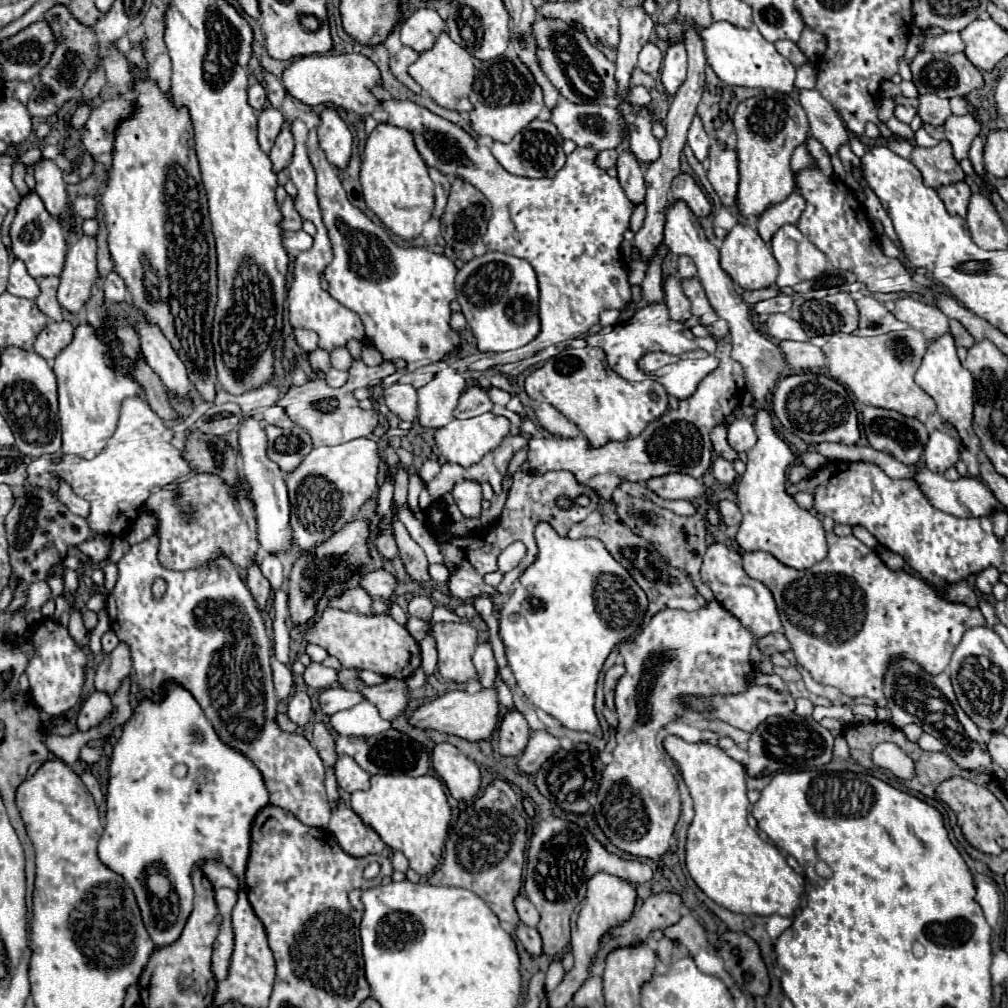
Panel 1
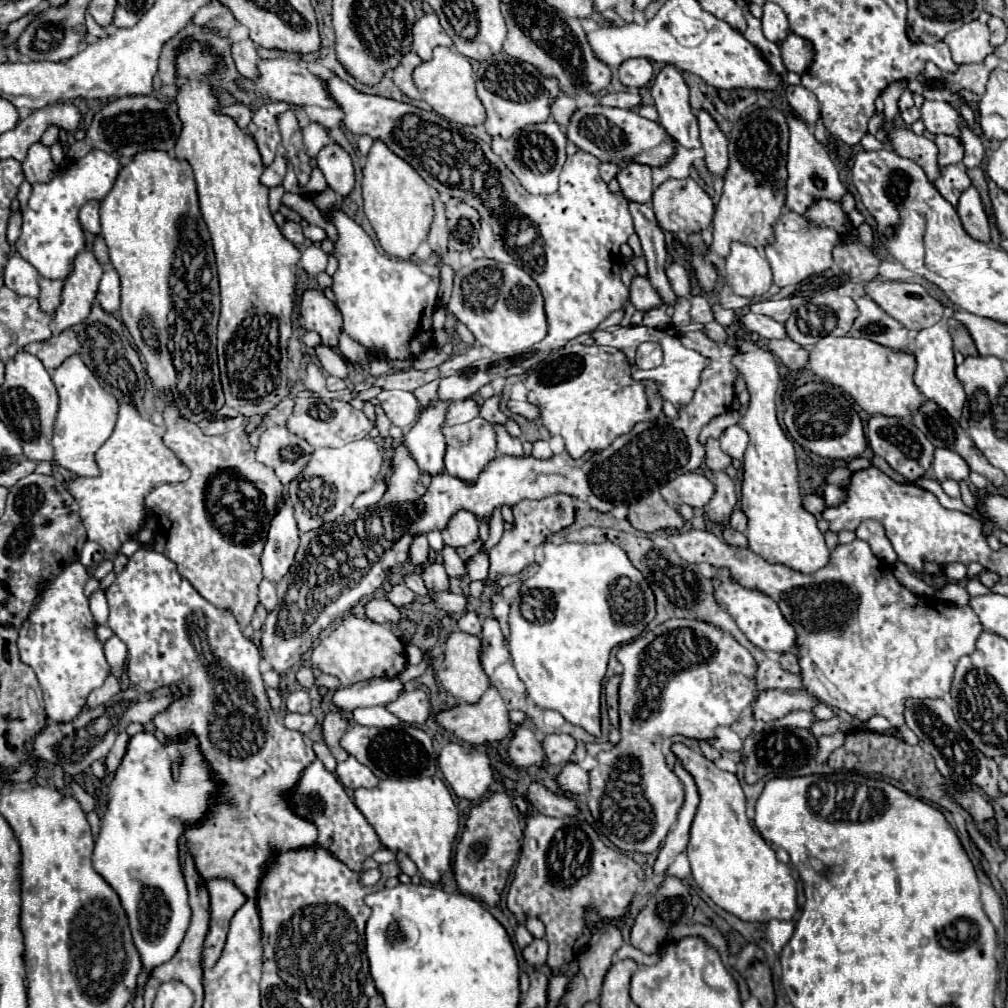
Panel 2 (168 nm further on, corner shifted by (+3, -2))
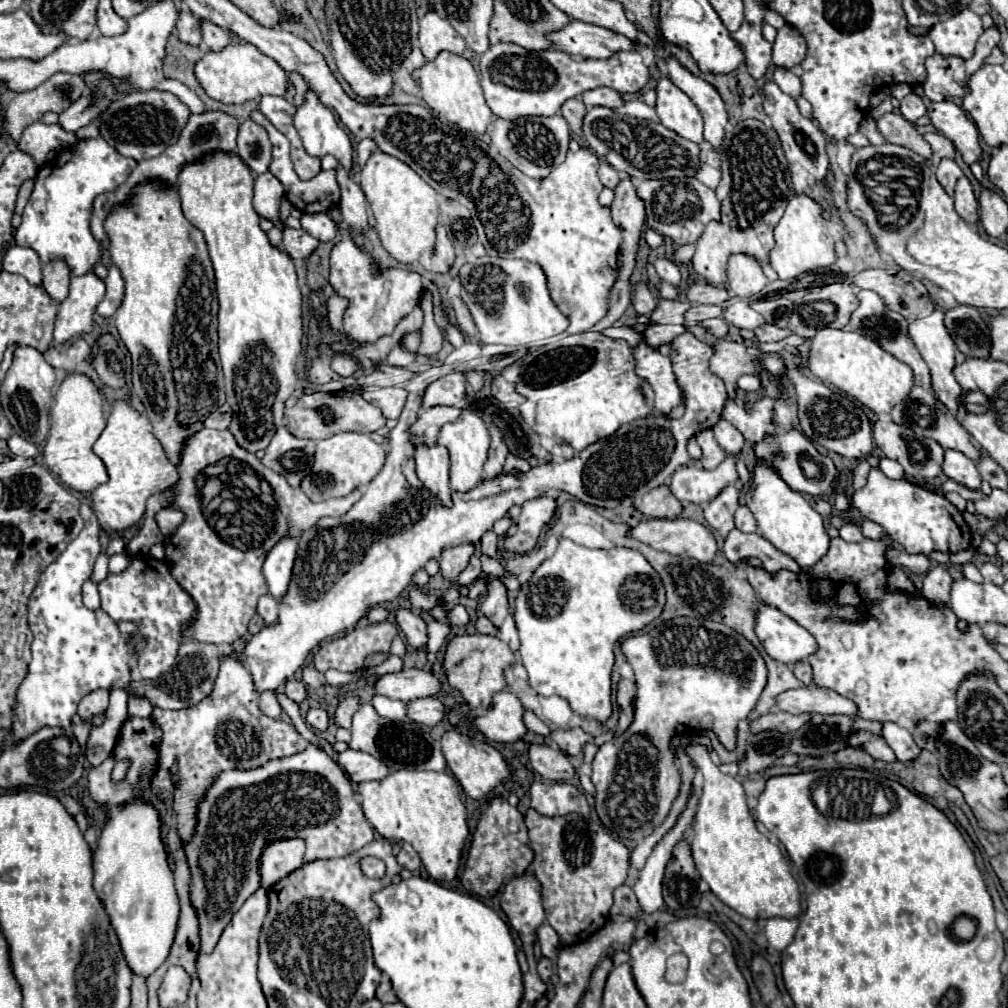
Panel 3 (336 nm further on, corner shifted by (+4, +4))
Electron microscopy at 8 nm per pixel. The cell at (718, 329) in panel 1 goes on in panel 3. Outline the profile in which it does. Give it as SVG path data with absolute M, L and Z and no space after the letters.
M710 318L710 320L704 320L702 322L702 328L706 328L712 336L716 338L724 338L726 332L728 332L728 324L724 322L724 318Z

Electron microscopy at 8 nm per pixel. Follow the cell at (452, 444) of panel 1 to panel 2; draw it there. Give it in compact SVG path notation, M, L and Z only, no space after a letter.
M473 418L459 426L445 426L443 436L447 440L445 470L463 482L475 482L497 456L495 430L483 418Z

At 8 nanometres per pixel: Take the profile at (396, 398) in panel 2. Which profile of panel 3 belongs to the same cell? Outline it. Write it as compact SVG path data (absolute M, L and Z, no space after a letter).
M368 388L362 398L382 410L386 418L398 418L408 392L404 388Z

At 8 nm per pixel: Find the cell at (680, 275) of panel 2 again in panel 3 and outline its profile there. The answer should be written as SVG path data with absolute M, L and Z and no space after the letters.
M658 258L658 260L654 262L654 266L656 266L658 276L660 276L664 282L668 282L668 284L672 284L672 286L678 286L678 284L680 284L680 270L678 270L678 266L676 266L672 260L668 260L668 258Z

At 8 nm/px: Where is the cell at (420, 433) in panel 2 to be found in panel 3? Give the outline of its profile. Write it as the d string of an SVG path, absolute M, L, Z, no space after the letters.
M440 444L416 446L414 454L416 474L422 484L446 506L450 506L450 486L448 486L448 450Z

